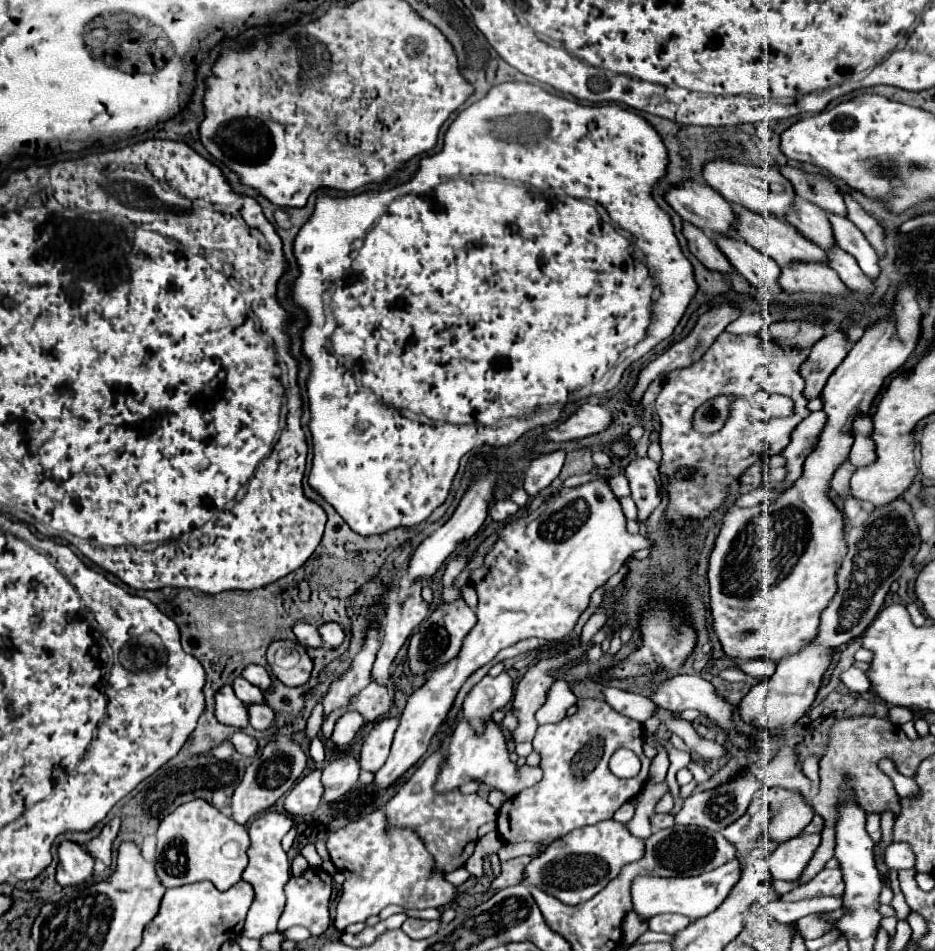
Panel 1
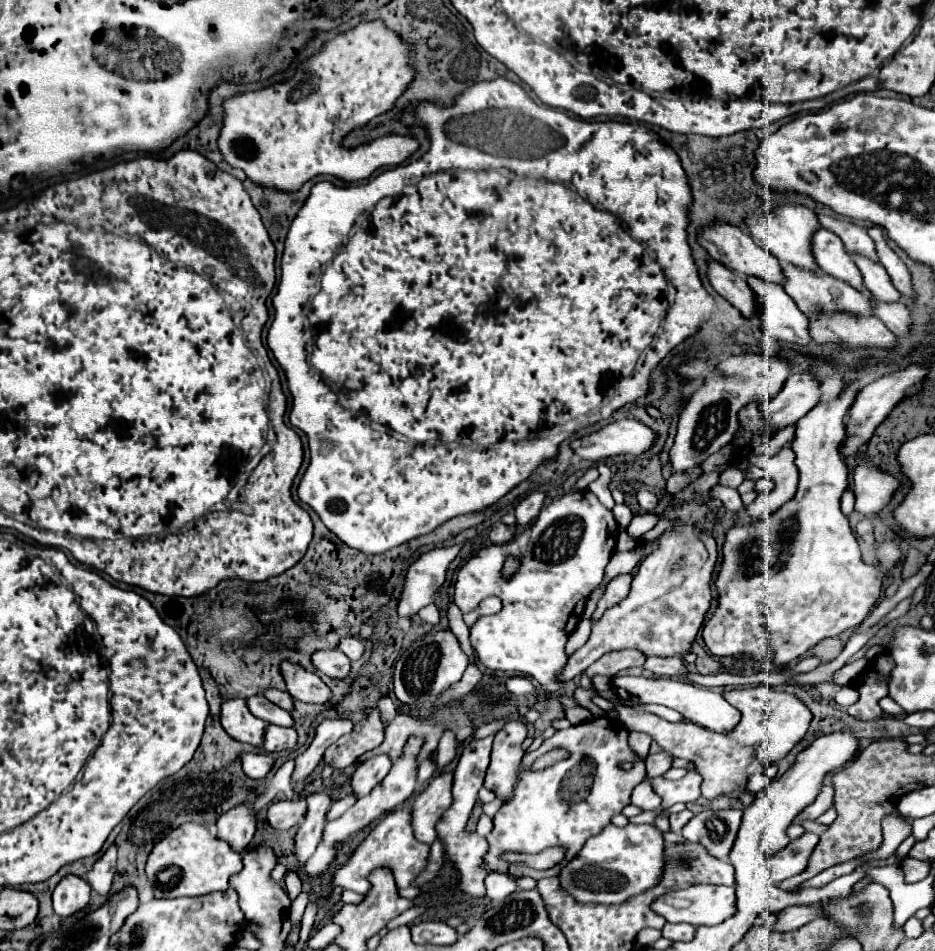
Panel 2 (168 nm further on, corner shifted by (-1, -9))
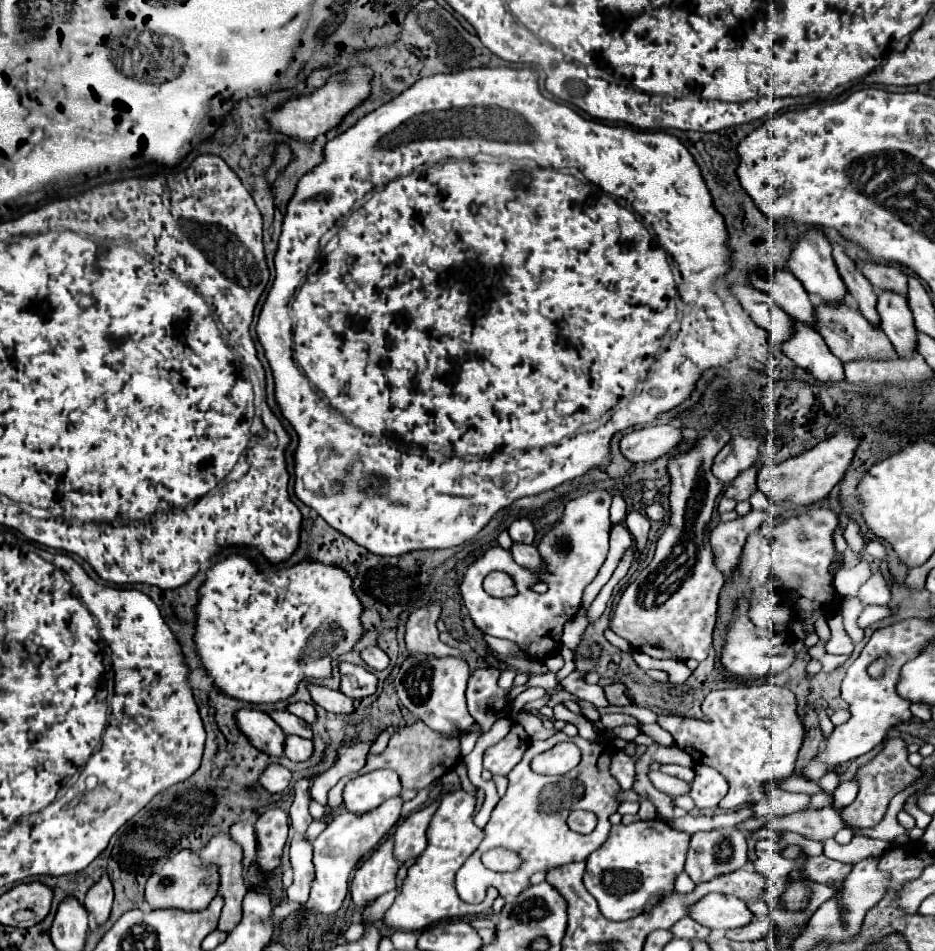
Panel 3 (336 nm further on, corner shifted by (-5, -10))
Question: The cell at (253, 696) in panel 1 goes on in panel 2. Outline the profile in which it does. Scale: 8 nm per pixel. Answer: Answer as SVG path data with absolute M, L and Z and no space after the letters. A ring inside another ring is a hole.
M264 695L248 697L246 705L248 705L248 709L250 709L252 715L256 715L258 719L262 719L266 723L274 723L274 725L282 725L282 727L292 727L294 725L290 713L284 711L284 709L280 709L274 703L270 703Z

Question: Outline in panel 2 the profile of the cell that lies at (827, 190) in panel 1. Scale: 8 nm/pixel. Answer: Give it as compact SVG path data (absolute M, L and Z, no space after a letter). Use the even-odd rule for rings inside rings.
M818 215L818 221L824 229L836 233L844 241L844 247L850 255L864 255L872 261L878 261L874 241L868 237L866 227L860 227L854 223L844 223L844 221L828 217L828 215Z

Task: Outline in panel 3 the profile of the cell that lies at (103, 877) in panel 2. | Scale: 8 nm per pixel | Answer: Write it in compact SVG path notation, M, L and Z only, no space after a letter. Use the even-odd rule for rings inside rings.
M104 874L100 878L100 882L96 882L84 900L84 908L88 910L88 914L94 916L96 924L102 926L112 910L112 898L114 898L114 890L112 890L112 882L108 880L108 874Z

